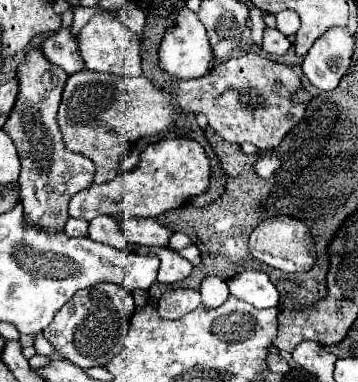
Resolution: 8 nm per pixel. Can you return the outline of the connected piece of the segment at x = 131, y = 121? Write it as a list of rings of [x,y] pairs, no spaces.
[[[242,55],[236,59],[228,59],[208,71],[208,75],[190,81],[174,81],[164,87],[156,85],[148,77],[120,77],[112,73],[96,73],[82,69],[78,73],[68,75],[60,109],[58,109],[58,125],[62,131],[64,145],[72,153],[82,153],[96,165],[94,183],[106,183],[120,173],[120,165],[124,155],[142,139],[142,137],[158,137],[166,133],[182,115],[206,115],[208,125],[230,143],[254,143],[260,149],[274,149],[280,145],[284,135],[304,117],[306,105],[292,103],[290,95],[300,87],[300,77],[278,61],[270,61],[262,55]]]

